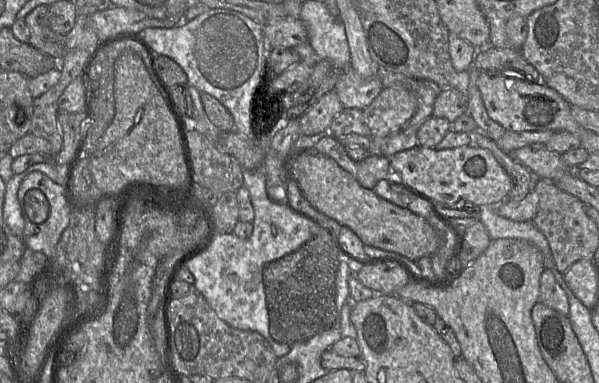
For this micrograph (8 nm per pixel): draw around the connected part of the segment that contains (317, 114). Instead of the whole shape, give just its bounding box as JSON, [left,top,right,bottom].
[300,90,344,136]

